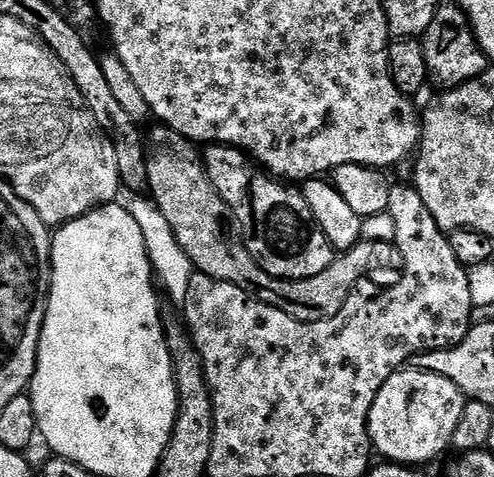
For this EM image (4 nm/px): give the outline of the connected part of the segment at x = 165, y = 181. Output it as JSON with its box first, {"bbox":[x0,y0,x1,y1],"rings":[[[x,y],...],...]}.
{"bbox":[145,125,402,323],"rings":[[[157,125],[154,128],[154,131],[150,135],[148,132],[147,135],[148,142],[149,139],[153,142],[150,147],[148,144],[145,161],[147,191],[152,200],[157,203],[159,211],[166,217],[168,224],[171,225],[176,241],[182,246],[183,251],[200,274],[219,281],[227,281],[231,285],[239,285],[239,289],[243,289],[249,295],[254,295],[259,301],[283,309],[283,313],[287,313],[299,321],[314,323],[335,317],[341,312],[347,297],[357,288],[357,284],[368,276],[365,274],[372,269],[376,259],[381,263],[390,263],[393,267],[400,268],[402,266],[401,251],[392,242],[362,241],[353,246],[350,251],[338,254],[333,263],[327,265],[327,269],[323,269],[323,273],[310,279],[280,279],[267,273],[256,257],[247,249],[245,236],[241,234],[241,229],[234,220],[232,209],[227,205],[227,201],[223,201],[223,197],[209,180],[209,174],[205,171],[205,160],[198,144],[175,133],[175,129],[170,127]]]}

